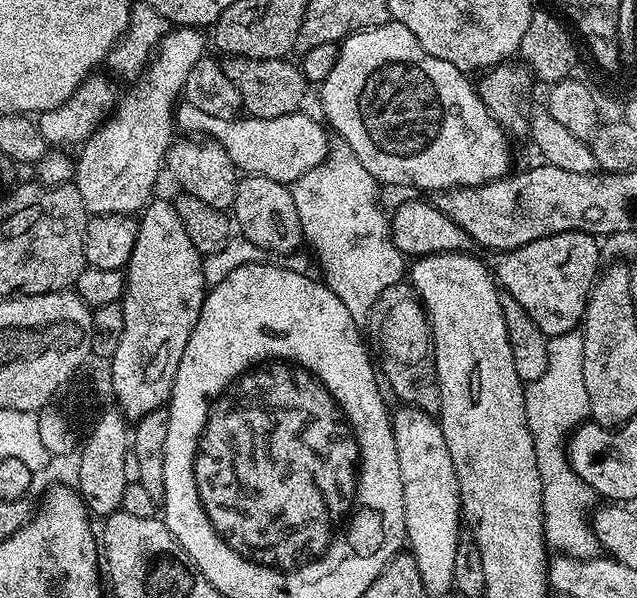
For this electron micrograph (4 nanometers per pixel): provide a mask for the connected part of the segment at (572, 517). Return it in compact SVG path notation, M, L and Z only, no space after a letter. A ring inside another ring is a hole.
M578 332L555 334L547 341L546 347L548 368L544 376L525 387L526 423L532 432L536 468L540 472L542 485L542 519L546 544L551 551L567 558L593 558L599 553L600 547L588 519L588 511L595 505L596 495L586 481L576 476L566 456L570 435L590 418L588 392L584 389L584 340Z

